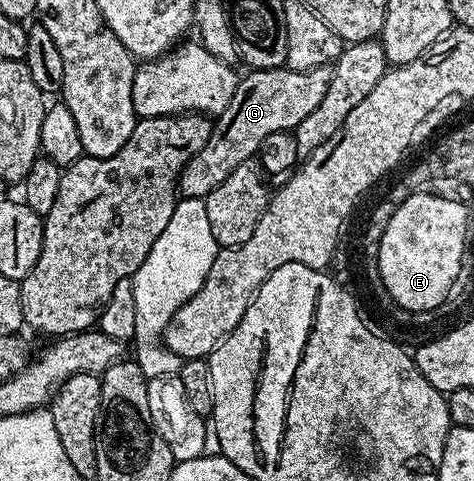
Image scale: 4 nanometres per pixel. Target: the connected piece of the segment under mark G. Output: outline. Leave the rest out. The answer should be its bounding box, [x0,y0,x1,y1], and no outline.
[178,65,333,199]

